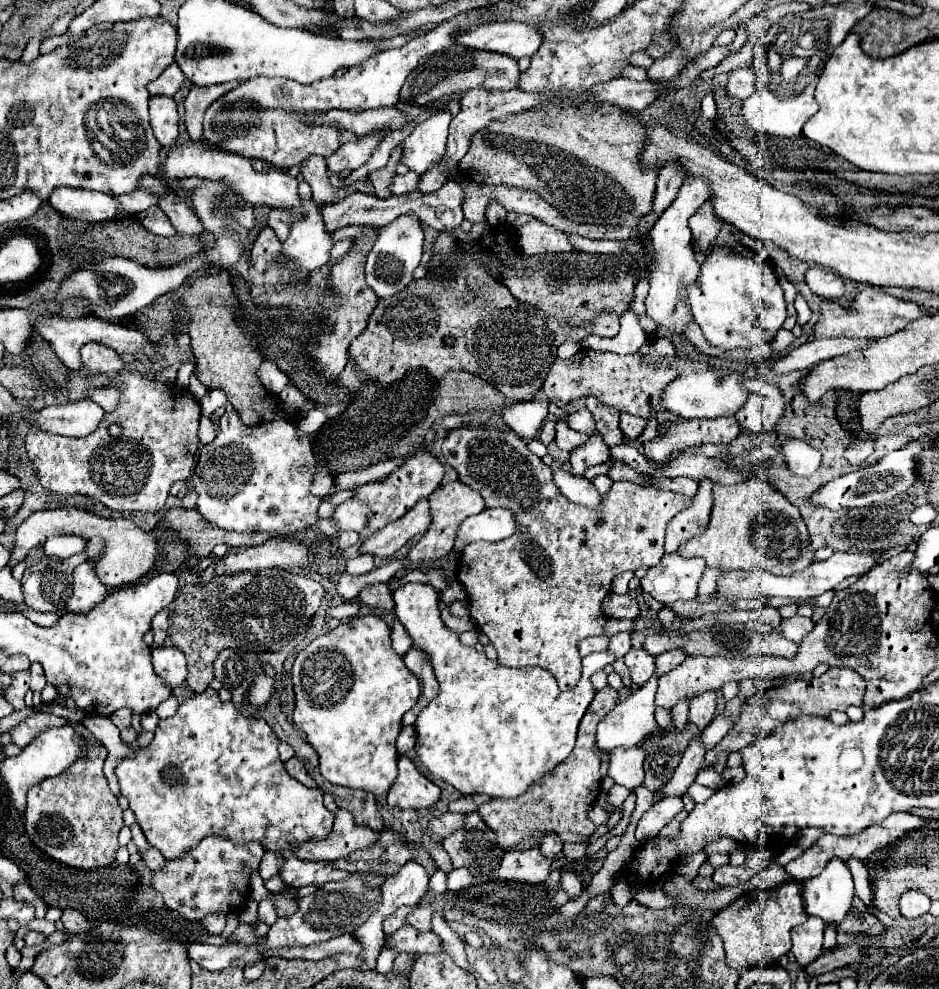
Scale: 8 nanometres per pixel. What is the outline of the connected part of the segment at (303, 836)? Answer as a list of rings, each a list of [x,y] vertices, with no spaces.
[[[206,689],[200,695],[186,699],[174,717],[162,719],[156,727],[154,739],[148,747],[138,749],[134,755],[120,761],[116,767],[120,793],[128,799],[130,809],[136,815],[136,823],[142,827],[148,843],[156,847],[166,859],[178,859],[182,853],[194,849],[202,837],[220,835],[236,845],[258,841],[266,851],[282,855],[282,867],[278,875],[294,885],[324,885],[328,881],[340,881],[348,873],[332,867],[326,861],[304,861],[294,849],[306,841],[326,839],[334,815],[322,803],[320,789],[308,789],[284,769],[278,757],[278,739],[266,721],[256,717],[244,717],[232,703],[220,701],[214,689]]]

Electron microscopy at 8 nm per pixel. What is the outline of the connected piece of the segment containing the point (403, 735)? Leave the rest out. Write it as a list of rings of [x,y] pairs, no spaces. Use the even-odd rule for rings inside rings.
[[[402,727],[400,731],[400,737],[396,741],[396,749],[400,755],[404,755],[408,749],[412,749],[416,745],[416,729],[414,727]]]

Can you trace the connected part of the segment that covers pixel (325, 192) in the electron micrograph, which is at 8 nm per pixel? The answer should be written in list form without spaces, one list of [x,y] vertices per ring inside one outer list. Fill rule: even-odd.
[[[313,155],[304,160],[301,163],[301,174],[311,187],[312,199],[319,205],[337,203],[354,191],[368,191],[368,185],[364,181],[356,181],[346,189],[332,185],[329,181],[325,158],[322,156]],[[335,193],[336,197],[334,197]]]

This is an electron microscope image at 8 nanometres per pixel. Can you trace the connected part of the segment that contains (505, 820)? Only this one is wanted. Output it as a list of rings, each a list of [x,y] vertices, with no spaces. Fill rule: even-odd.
[[[604,687],[596,691],[588,711],[580,721],[576,747],[570,753],[570,757],[566,757],[566,761],[558,763],[550,773],[546,773],[542,781],[532,783],[524,795],[516,799],[490,799],[478,809],[478,813],[482,815],[486,825],[498,835],[498,843],[506,851],[546,831],[556,831],[564,841],[578,841],[578,837],[590,837],[594,833],[596,825],[586,815],[588,807],[594,803],[594,799],[598,799],[600,781],[602,781],[602,775],[600,775],[602,759],[594,751],[594,735],[596,735],[598,721],[606,713],[610,713],[616,703],[618,703],[616,689]]]

